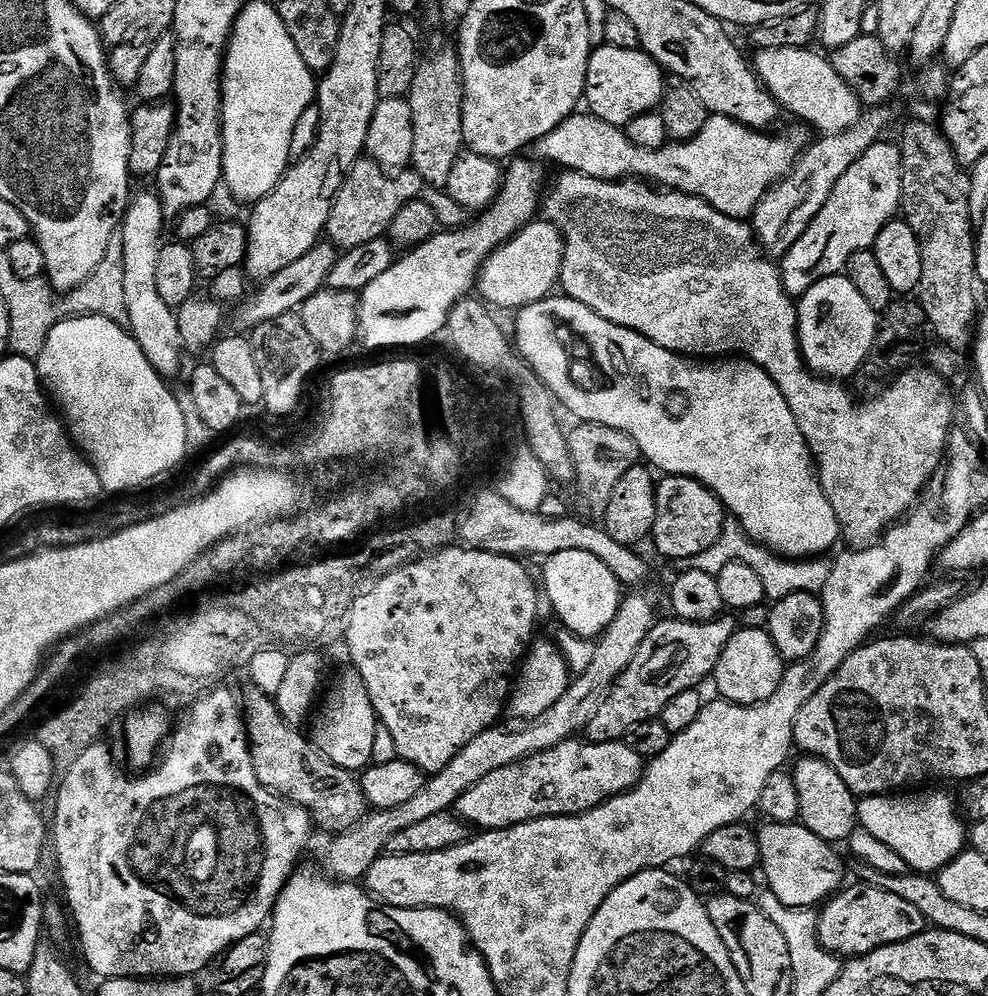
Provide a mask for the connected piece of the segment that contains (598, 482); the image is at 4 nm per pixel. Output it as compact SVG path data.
M601 424L575 425L576 429L568 432L568 445L570 446L570 458L574 462L574 485L580 491L580 496L596 510L602 510L608 505L610 494L614 494L614 486L618 486L622 474L630 470L634 463L634 448L632 439L624 435L624 432L614 430L610 426Z

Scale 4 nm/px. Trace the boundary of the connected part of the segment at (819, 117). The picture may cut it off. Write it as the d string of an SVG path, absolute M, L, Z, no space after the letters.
M811 47L783 48L782 50L759 49L754 56L756 75L776 99L785 113L797 116L805 125L813 124L817 133L841 132L858 123L862 115L860 97L834 70L827 55L819 56Z

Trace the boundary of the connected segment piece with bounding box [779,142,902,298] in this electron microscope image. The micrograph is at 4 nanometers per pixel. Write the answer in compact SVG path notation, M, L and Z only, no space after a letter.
M878 142L838 178L826 206L810 222L806 234L782 258L779 265L784 288L792 297L805 296L822 278L841 275L854 254L869 251L882 229L893 223L902 198L902 158L895 143Z

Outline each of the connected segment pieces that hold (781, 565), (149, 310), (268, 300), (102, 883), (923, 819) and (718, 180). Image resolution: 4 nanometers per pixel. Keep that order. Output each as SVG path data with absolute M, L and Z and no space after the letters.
M727 517L720 532L718 542L704 550L702 554L684 562L685 567L701 570L704 574L716 577L722 572L723 567L732 562L742 562L754 570L754 574L761 578L765 597L772 602L788 597L790 593L810 593L817 595L821 593L829 577L831 565L822 558L810 558L807 560L795 560L779 556L770 551L755 540L751 540L744 532L744 528L732 517Z
M155 191L140 192L131 197L128 211L124 213L122 227L118 238L124 251L124 273L122 283L126 285L126 314L128 315L127 331L138 342L142 354L154 366L158 375L171 378L180 372L180 363L186 360L182 346L182 334L178 334L176 309L166 306L158 295L158 282L154 270L158 267L158 254L162 247L160 235L164 232L166 217L160 198Z
M321 242L315 244L308 253L298 262L290 262L278 274L274 274L270 279L263 281L256 292L256 297L245 299L239 305L241 307L236 312L236 317L231 317L230 324L233 324L235 331L240 334L251 333L252 329L262 326L262 322L270 322L270 318L282 318L282 314L296 312L314 294L318 294L328 283L330 270L334 270L338 249L330 243Z
M217 686L201 695L199 698L193 699L192 704L188 708L188 713L180 720L180 725L173 727L168 733L168 739L162 745L162 751L158 756L158 763L147 769L143 774L132 774L136 776L127 776L122 769L116 765L116 760L112 757L110 749L104 745L104 742L97 742L90 746L90 750L86 750L86 754L78 757L78 762L74 762L74 766L70 766L68 771L63 773L62 779L58 784L58 791L55 793L56 801L56 817L50 826L50 844L56 847L56 860L60 863L60 876L64 879L64 892L68 895L67 911L70 913L71 919L74 921L74 932L80 935L80 948L84 951L84 960L88 963L88 968L92 972L97 972L100 978L110 980L130 980L133 978L192 978L200 972L212 959L223 957L224 953L237 944L242 938L257 935L261 931L260 928L269 923L272 911L276 909L276 900L282 894L284 885L288 883L288 879L297 871L296 863L300 860L300 855L308 848L308 839L314 833L314 825L312 816L306 809L297 804L291 804L289 800L284 800L280 796L275 796L270 790L266 790L266 786L262 786L262 782L258 782L258 774L254 774L254 762L252 761L252 751L248 745L248 730L246 727L246 716L242 711L242 700L239 695L235 696L230 689L224 688L228 686Z
M916 790L911 794L865 796L857 803L859 827L870 830L897 854L906 858L909 869L917 874L936 874L966 848L966 824L956 813L956 804L944 792Z
M573 114L561 122L550 134L546 134L534 144L535 159L540 162L549 160L557 164L557 169L569 172L580 172L583 176L599 180L622 180L635 178L651 182L664 190L685 192L687 196L697 196L714 210L726 214L735 220L747 221L768 193L779 180L783 180L800 158L802 149L809 143L810 136L803 132L803 127L796 128L789 136L768 136L767 131L748 128L745 124L734 122L725 116L709 115L706 126L694 138L679 142L669 142L662 148L646 150L642 146L634 146L630 142L627 131L610 122L602 122L602 118L591 114Z

